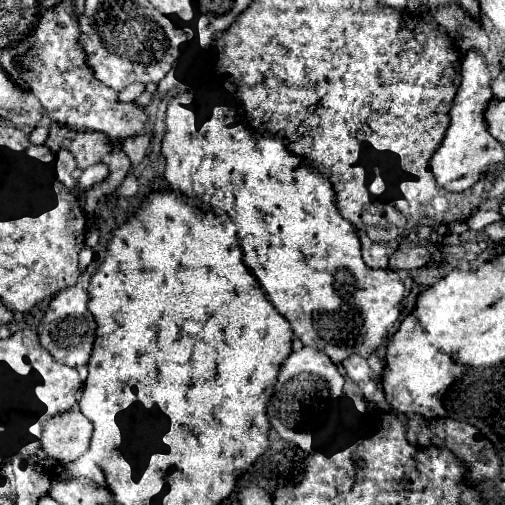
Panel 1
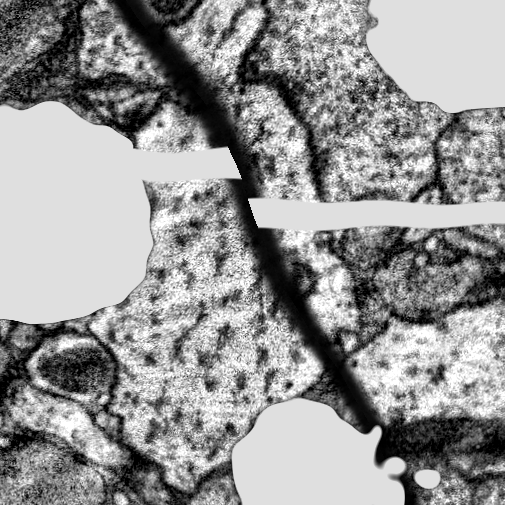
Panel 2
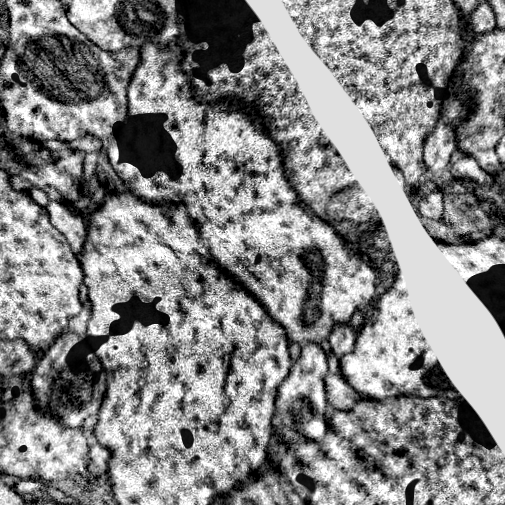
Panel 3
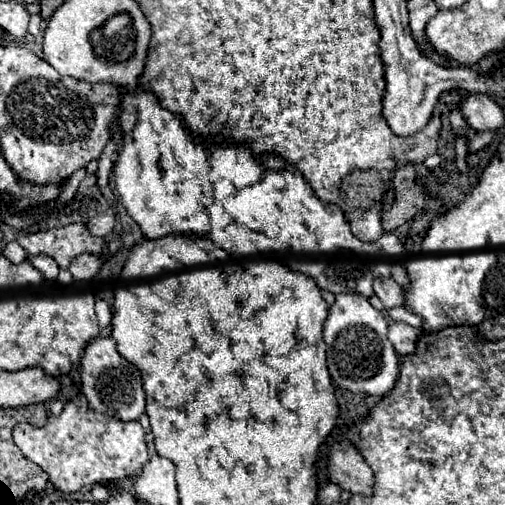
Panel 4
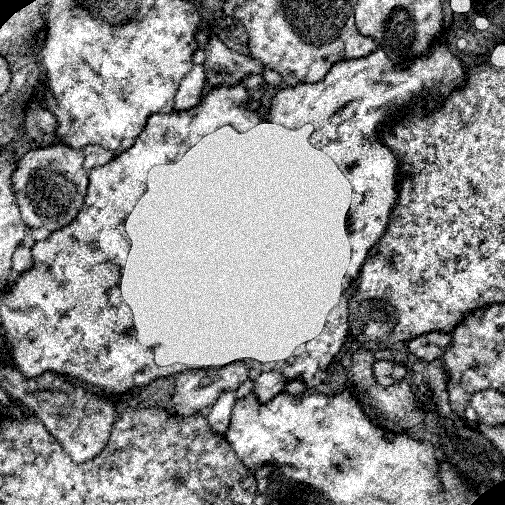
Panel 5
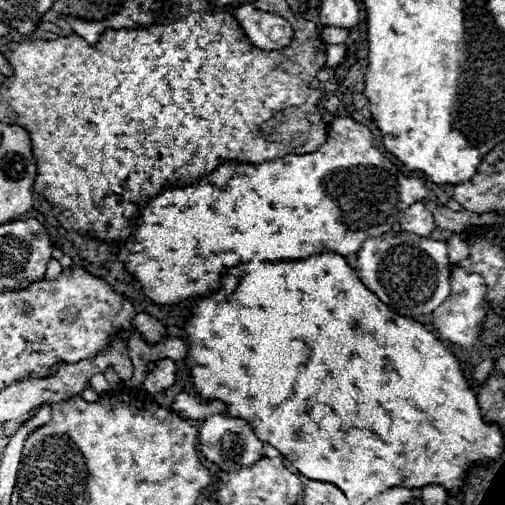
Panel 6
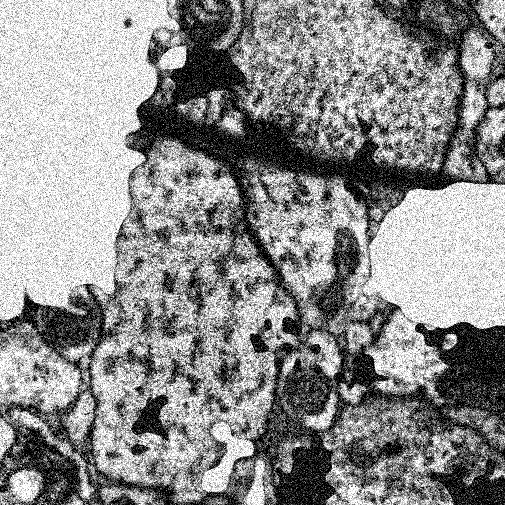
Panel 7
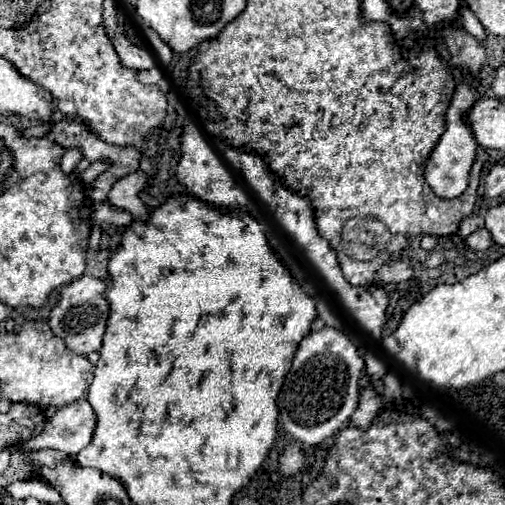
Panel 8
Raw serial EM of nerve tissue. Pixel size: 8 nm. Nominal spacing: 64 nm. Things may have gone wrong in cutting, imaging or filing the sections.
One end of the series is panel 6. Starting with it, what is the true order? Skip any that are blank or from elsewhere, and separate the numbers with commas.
6, 8, 1, 4, 7, 3, 5, 2

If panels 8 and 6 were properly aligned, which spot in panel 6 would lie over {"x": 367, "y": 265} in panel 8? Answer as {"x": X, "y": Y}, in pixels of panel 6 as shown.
{"x": 310, "y": 132}

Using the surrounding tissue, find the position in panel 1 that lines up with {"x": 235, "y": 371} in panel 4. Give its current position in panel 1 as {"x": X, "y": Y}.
{"x": 186, "y": 365}

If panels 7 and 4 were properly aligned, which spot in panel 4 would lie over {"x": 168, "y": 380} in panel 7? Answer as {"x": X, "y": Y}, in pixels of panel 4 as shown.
{"x": 228, "y": 412}

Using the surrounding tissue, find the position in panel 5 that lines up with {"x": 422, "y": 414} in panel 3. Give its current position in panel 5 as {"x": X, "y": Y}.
{"x": 244, "y": 496}

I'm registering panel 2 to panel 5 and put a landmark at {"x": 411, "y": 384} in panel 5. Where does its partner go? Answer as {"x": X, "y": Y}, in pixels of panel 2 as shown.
{"x": 439, "y": 259}

